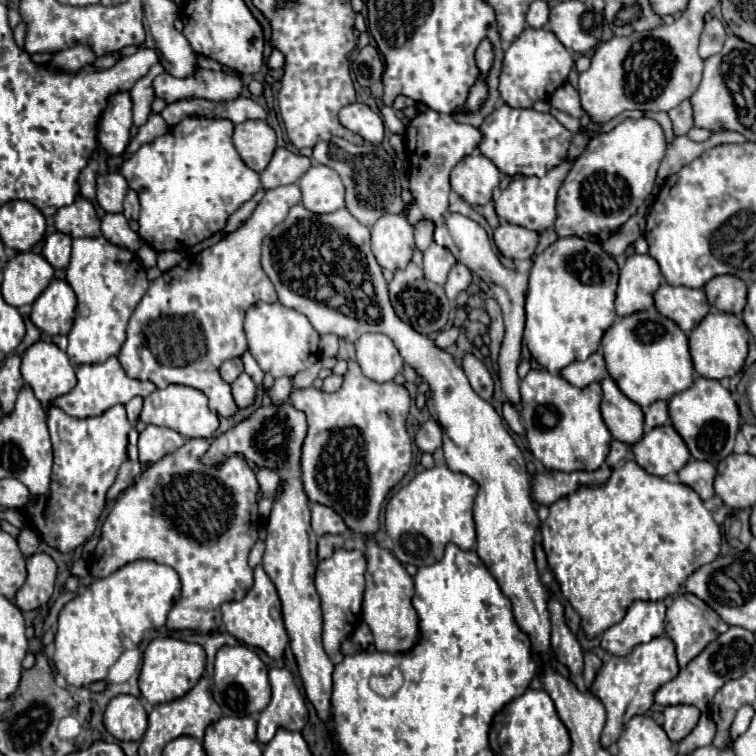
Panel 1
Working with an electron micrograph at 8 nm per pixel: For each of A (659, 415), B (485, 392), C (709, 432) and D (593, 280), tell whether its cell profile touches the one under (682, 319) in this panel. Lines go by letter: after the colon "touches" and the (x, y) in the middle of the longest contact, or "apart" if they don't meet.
A: apart
B: apart
C: apart
D: apart

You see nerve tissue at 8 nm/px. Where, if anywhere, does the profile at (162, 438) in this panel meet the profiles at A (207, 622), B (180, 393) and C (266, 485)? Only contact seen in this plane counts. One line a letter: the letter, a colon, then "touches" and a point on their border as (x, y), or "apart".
A: touches (167, 454)
B: touches (168, 427)
C: apart

